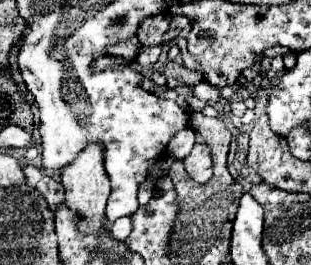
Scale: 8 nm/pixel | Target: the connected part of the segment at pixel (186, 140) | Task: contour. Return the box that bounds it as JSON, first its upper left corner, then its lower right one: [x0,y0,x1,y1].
[167,127,196,158]

